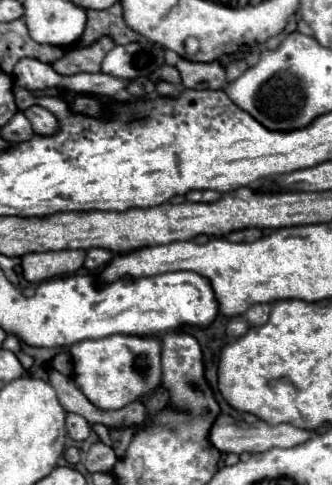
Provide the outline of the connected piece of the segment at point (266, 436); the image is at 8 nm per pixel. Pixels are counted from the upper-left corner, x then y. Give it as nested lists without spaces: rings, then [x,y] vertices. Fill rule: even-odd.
[[[219,415],[209,435],[221,453],[261,453],[271,447],[295,447],[309,437],[309,431],[287,423],[267,425],[265,421],[255,421],[249,425],[229,415]]]

